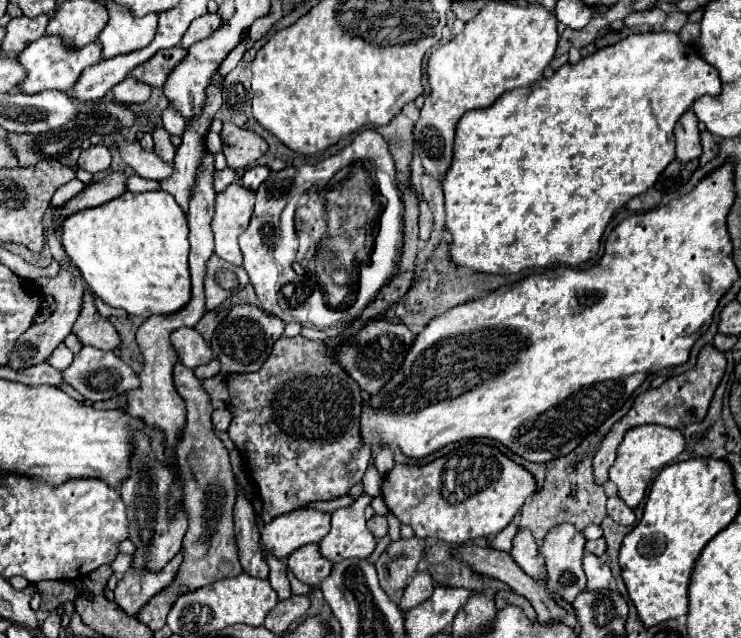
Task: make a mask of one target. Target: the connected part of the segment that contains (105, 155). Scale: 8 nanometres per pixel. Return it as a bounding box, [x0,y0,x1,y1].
[79,142,111,174]

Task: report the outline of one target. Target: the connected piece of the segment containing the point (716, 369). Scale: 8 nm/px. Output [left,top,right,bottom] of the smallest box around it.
[593,344,725,484]

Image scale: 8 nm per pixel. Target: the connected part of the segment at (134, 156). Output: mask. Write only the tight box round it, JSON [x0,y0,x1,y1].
[113,134,175,182]

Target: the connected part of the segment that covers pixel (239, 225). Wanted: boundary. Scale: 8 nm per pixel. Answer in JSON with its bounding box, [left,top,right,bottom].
[213,182,255,266]

